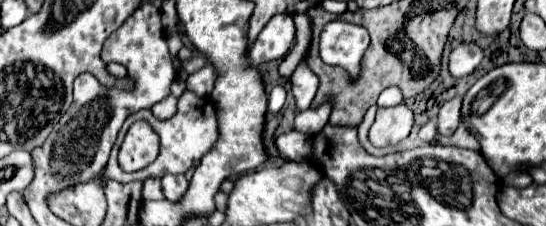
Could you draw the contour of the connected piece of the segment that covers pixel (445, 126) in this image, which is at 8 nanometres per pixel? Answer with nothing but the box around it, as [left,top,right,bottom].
[438,95,462,135]

